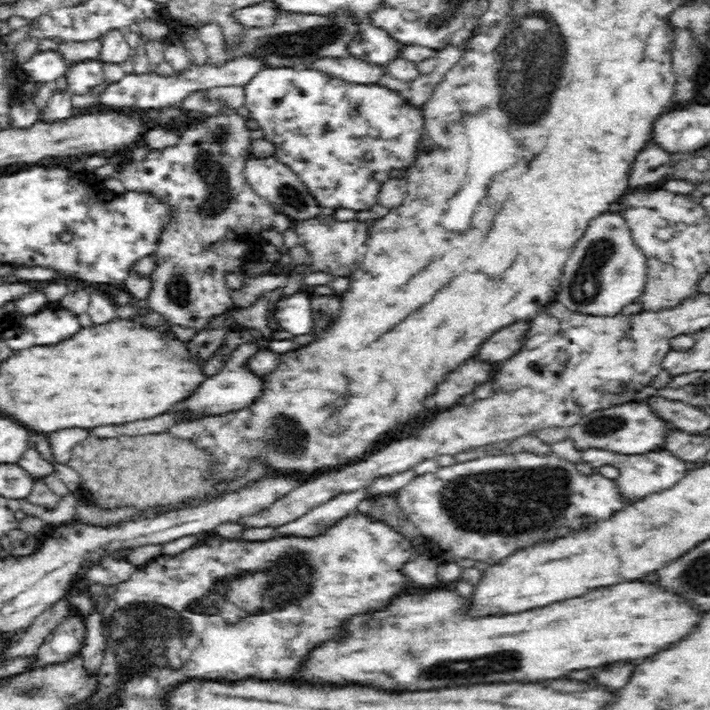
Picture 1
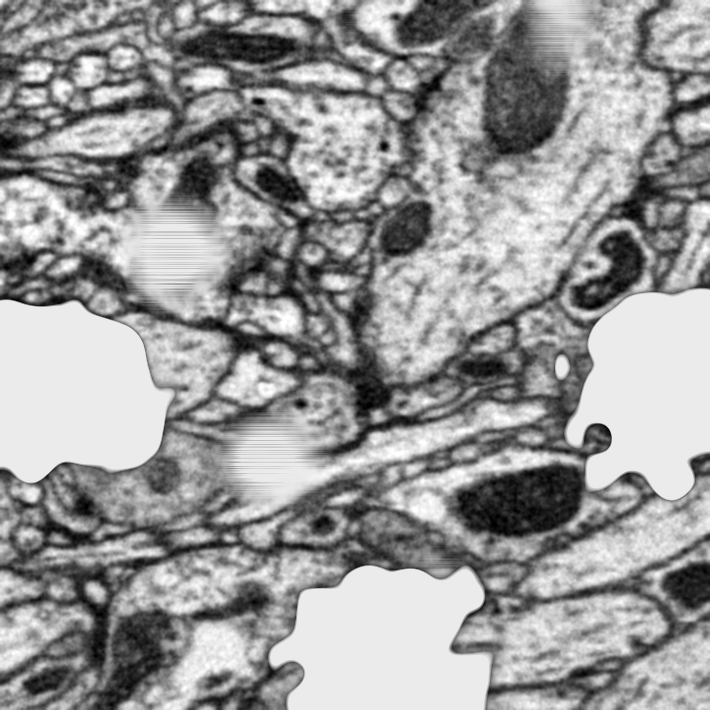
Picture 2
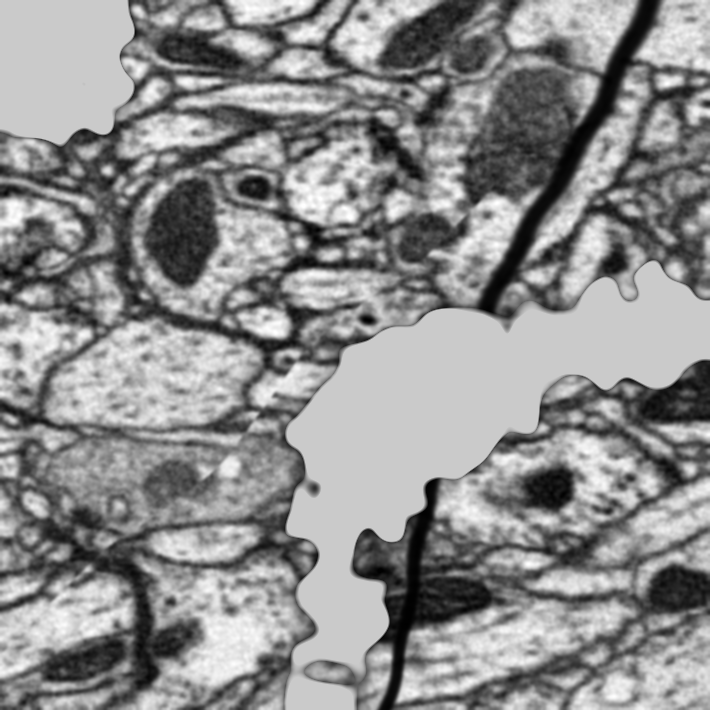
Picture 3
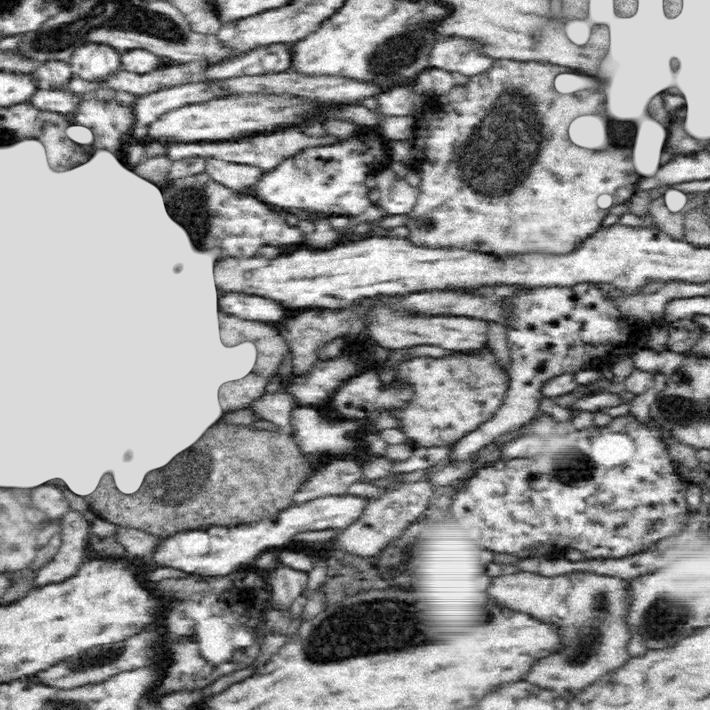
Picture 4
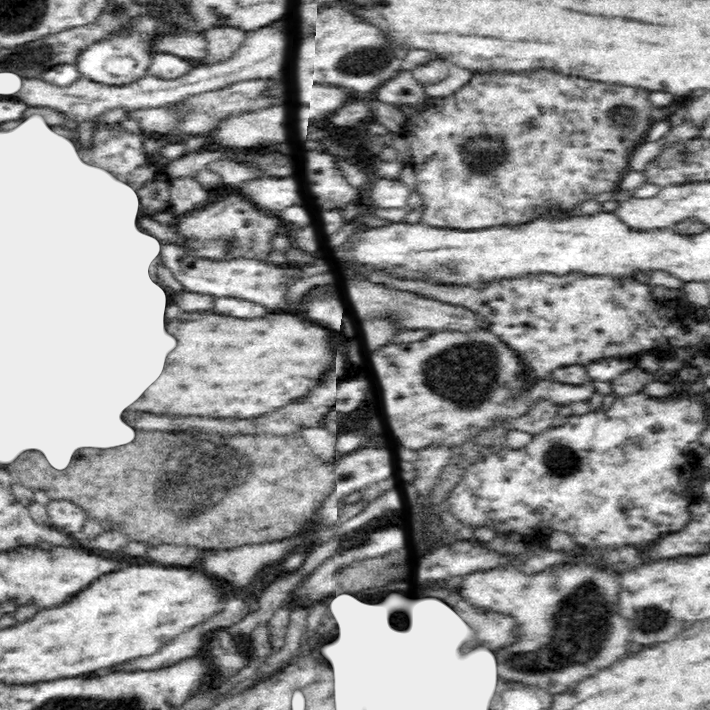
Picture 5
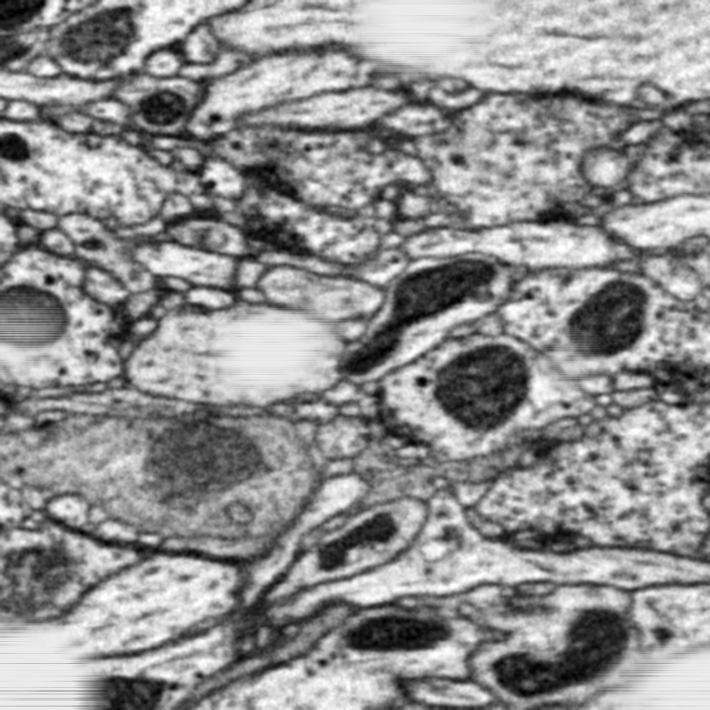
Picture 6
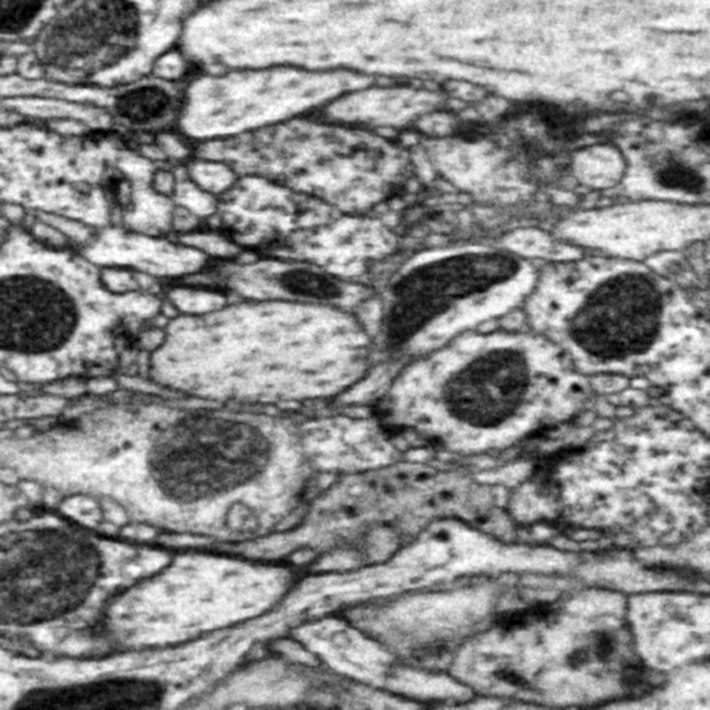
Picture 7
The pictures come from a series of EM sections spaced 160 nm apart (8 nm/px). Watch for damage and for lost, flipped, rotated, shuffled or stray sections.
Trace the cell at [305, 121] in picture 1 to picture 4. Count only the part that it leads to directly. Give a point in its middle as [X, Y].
[332, 180]

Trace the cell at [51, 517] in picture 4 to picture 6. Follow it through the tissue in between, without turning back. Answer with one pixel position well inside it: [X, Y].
[70, 510]

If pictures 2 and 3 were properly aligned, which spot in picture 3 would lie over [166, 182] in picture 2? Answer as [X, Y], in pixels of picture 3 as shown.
[165, 192]

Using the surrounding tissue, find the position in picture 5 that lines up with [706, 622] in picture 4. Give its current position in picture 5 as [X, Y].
[698, 612]

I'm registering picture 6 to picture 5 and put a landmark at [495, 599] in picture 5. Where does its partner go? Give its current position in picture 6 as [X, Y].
[510, 607]

